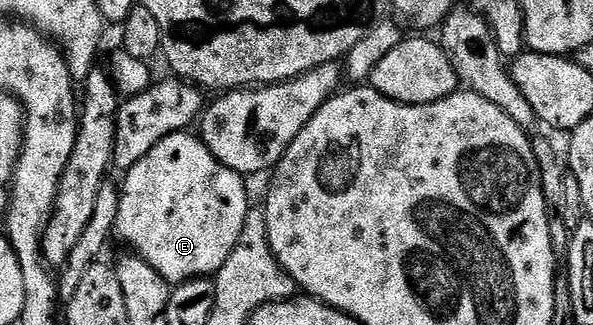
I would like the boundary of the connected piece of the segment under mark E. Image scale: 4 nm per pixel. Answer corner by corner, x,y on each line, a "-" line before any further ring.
175,131
173,135
164,137
164,141
160,141
156,144
143,159
136,161
136,165
132,165
128,168
125,172
126,180
120,183
120,213
116,217
116,225
114,226
117,238
122,238
123,241
130,246
127,248
129,248
133,254
138,255
144,261
148,261
148,265
152,265
152,269
156,269
156,273
160,273
160,277
164,277
167,283
171,285
177,285
189,279
201,279
203,277
213,277
217,275
218,270
224,265
224,261
228,261
232,249
236,249
236,241
240,241
240,233
244,233
244,221
248,217
248,213
252,210
250,195
246,192
247,180
243,178
243,176
237,175
232,169
225,167
224,164
205,147
197,134
190,134
194,133

